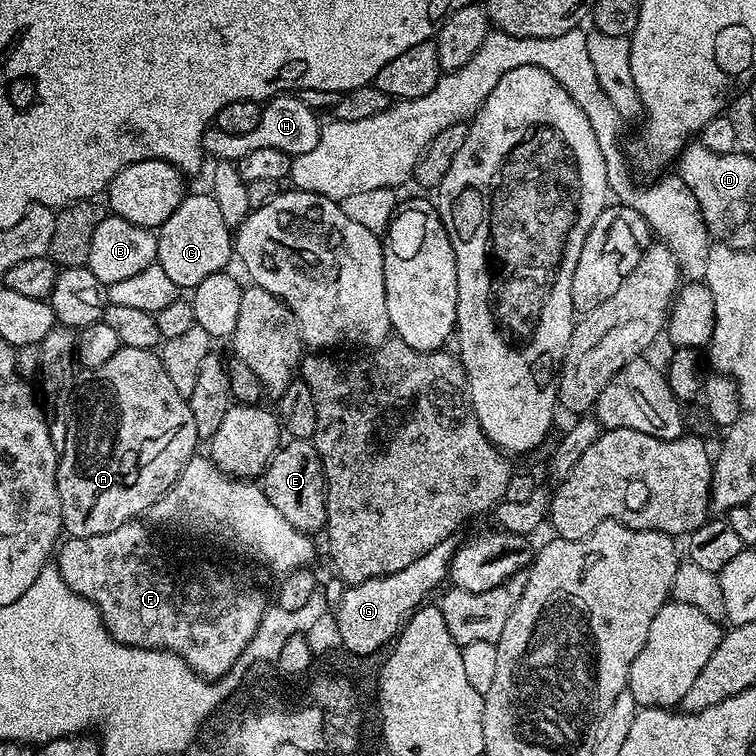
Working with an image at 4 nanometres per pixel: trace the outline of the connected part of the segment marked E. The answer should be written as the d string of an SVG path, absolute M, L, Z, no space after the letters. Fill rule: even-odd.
M289 439L281 443L276 453L272 455L272 461L264 469L262 487L270 506L276 507L300 532L316 534L326 525L326 494L324 493L324 471L322 462L318 458L318 450L312 444L311 439Z

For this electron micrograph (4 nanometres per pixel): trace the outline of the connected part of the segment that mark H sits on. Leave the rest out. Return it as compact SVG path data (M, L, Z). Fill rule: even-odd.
M285 94L283 96L274 96L267 101L260 109L260 121L250 134L226 134L214 126L209 127L204 133L203 151L213 156L213 161L221 160L237 161L241 160L250 150L282 150L293 158L307 154L314 150L318 143L318 134L322 120L317 113L313 112L306 102L302 102L299 95Z

